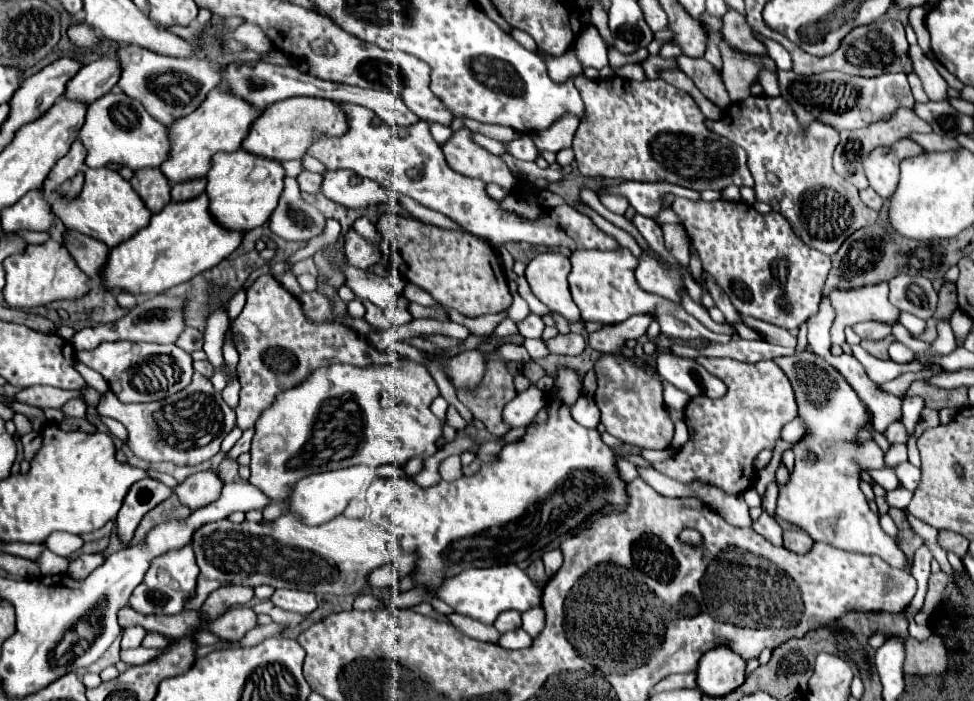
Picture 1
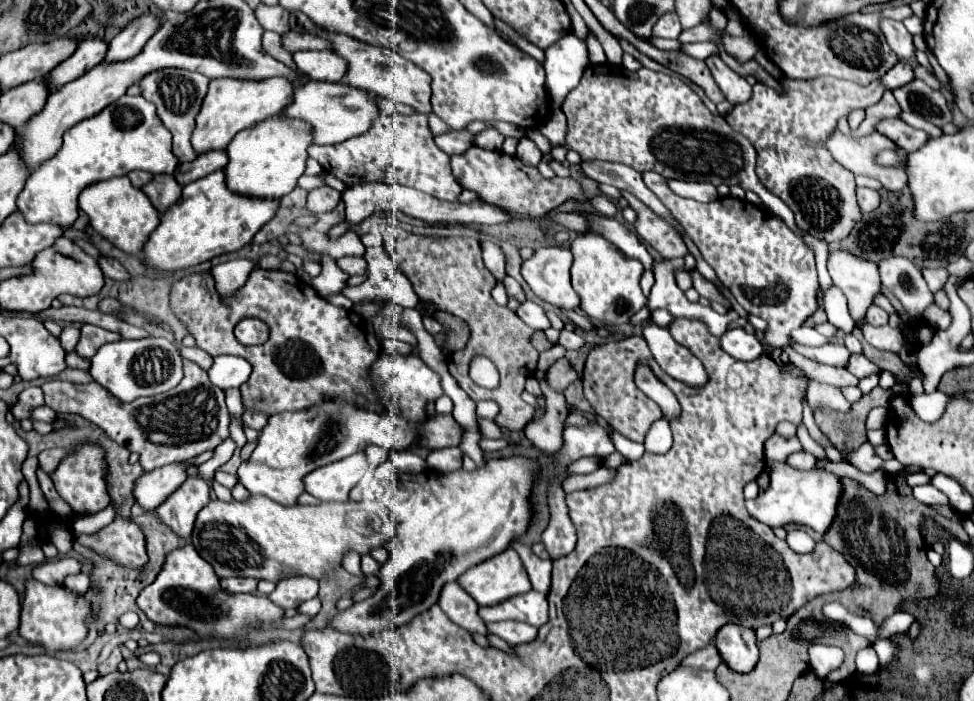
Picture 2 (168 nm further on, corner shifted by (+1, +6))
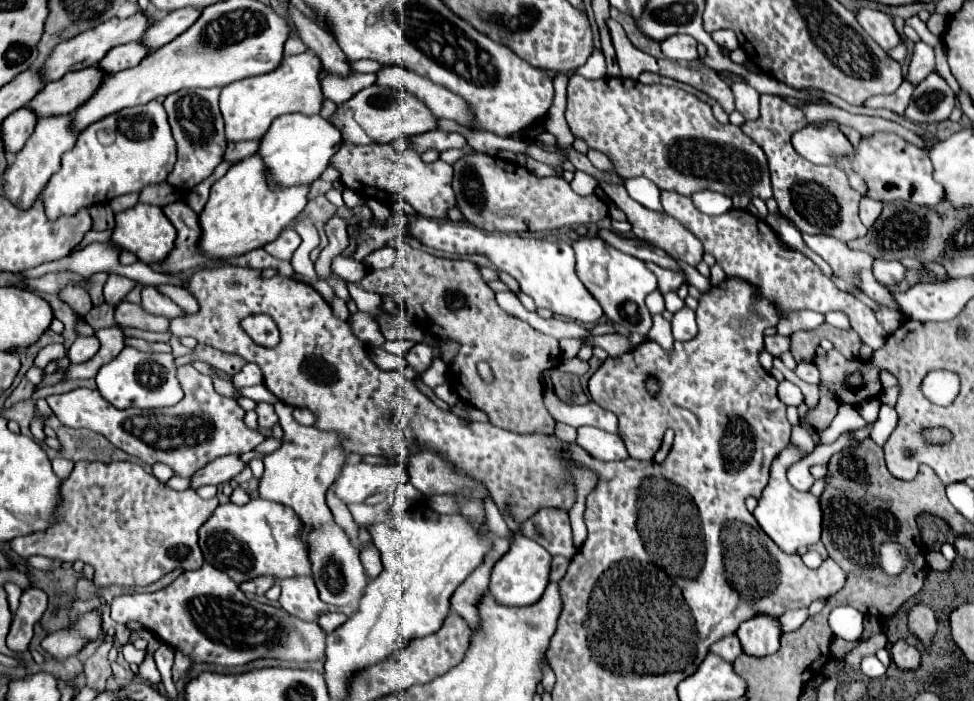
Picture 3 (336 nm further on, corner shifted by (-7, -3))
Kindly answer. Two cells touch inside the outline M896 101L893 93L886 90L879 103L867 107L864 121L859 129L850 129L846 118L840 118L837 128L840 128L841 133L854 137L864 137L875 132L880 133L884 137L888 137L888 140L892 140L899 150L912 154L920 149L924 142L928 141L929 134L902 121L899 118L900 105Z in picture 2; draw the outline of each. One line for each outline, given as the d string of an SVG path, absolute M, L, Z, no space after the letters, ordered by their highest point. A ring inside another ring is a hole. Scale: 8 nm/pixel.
M886 90L879 103L871 105L871 107L867 107L865 110L864 121L862 121L859 129L850 129L846 118L840 118L837 128L840 128L841 133L845 133L854 137L864 137L866 135L871 135L871 133L875 133L874 129L877 122L882 121L882 119L899 117L901 110L900 105L898 105L896 101L897 100L894 99L893 93L891 93L889 90Z
M899 117L882 119L877 122L874 132L888 137L888 140L892 140L899 150L909 154L920 149L929 139L929 134L926 131L907 125Z

